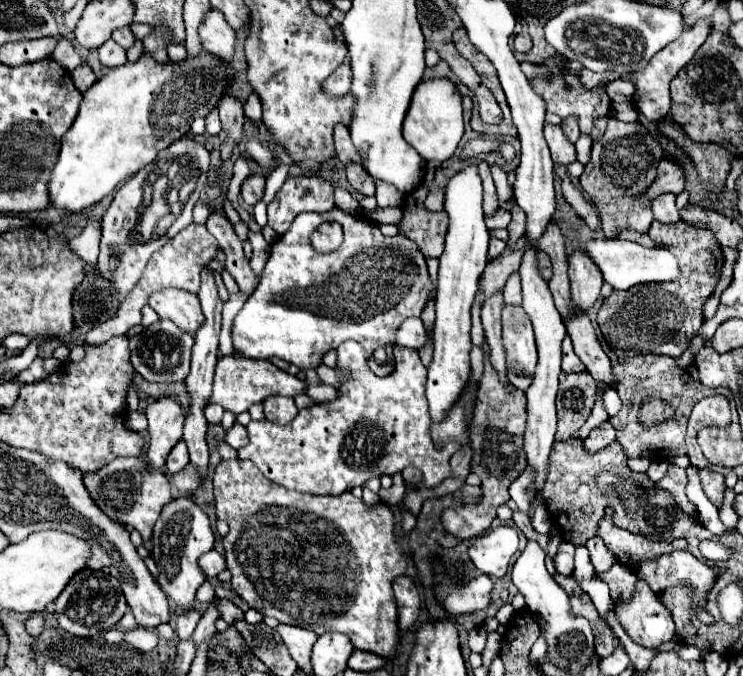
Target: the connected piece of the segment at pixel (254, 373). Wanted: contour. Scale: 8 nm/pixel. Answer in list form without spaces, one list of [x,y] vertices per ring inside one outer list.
[[[221,357],[215,369],[213,393],[209,403],[219,403],[227,411],[235,411],[237,415],[247,411],[253,403],[261,403],[269,395],[289,395],[295,397],[297,393],[305,391],[305,381],[299,381],[295,375],[289,375],[275,367],[271,361],[261,359],[247,359],[247,357]]]

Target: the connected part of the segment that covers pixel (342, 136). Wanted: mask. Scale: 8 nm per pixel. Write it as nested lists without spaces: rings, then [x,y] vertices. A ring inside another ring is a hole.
[[[337,125],[335,127],[335,151],[337,151],[337,157],[341,159],[343,165],[347,165],[349,161],[361,161],[359,155],[353,151],[353,143],[351,143],[351,137],[349,137],[349,129],[345,125]]]

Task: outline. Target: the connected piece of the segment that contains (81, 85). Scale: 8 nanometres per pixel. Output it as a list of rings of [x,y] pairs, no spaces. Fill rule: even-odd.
[[[79,65],[75,71],[71,71],[71,77],[73,77],[75,87],[77,87],[81,93],[85,93],[85,91],[97,81],[95,73],[93,73],[87,65]]]

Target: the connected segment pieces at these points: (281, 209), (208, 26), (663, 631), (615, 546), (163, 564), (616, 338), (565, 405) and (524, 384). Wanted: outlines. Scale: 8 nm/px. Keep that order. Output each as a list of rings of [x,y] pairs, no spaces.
[[[301,173],[291,175],[285,185],[277,191],[275,199],[267,205],[269,225],[283,235],[293,219],[303,211],[325,213],[335,207],[333,203],[333,187],[317,175]]]
[[[211,9],[205,17],[205,21],[199,27],[199,37],[203,43],[203,49],[225,63],[233,63],[235,59],[235,31],[227,27],[227,21],[223,19],[221,11]]]
[[[637,581],[633,601],[617,605],[615,613],[627,635],[647,649],[657,649],[675,637],[671,611],[657,599],[645,581]]]
[[[605,515],[599,521],[597,535],[605,541],[607,549],[613,551],[613,555],[619,559],[619,563],[625,563],[629,567],[637,567],[643,559],[657,559],[663,553],[671,553],[675,549],[687,549],[687,543],[683,539],[675,539],[673,543],[665,541],[649,541],[643,535],[633,535],[629,531],[619,529],[609,515]]]
[[[177,497],[169,505],[163,507],[161,517],[157,519],[155,529],[153,529],[153,553],[151,555],[159,569],[159,577],[157,577],[159,587],[171,601],[175,601],[175,605],[181,611],[193,609],[191,603],[195,601],[195,591],[205,581],[205,575],[199,569],[197,559],[203,553],[211,551],[213,543],[215,543],[215,537],[213,537],[207,515],[189,497]]]
[[[654,220],[649,235],[676,256],[681,275],[671,283],[635,285],[627,291],[613,291],[611,297],[603,301],[597,313],[597,323],[607,345],[619,359],[649,353],[679,357],[689,339],[695,337],[703,325],[703,305],[715,291],[723,267],[721,247],[707,229],[691,227],[683,221],[663,225]]]
[[[587,371],[583,373],[561,373],[557,393],[557,441],[571,439],[591,415],[595,403],[595,381]]]
[[[503,305],[503,345],[507,351],[509,381],[527,391],[537,367],[533,327],[521,305]]]

